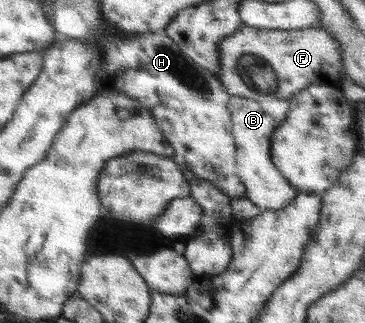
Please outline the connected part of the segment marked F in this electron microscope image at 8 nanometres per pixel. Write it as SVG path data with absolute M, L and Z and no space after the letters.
M244 25L219 42L219 73L216 77L231 95L260 100L272 95L274 98L287 99L316 82L340 87L341 82L347 79L340 65L341 46L331 32L323 27L282 30Z

